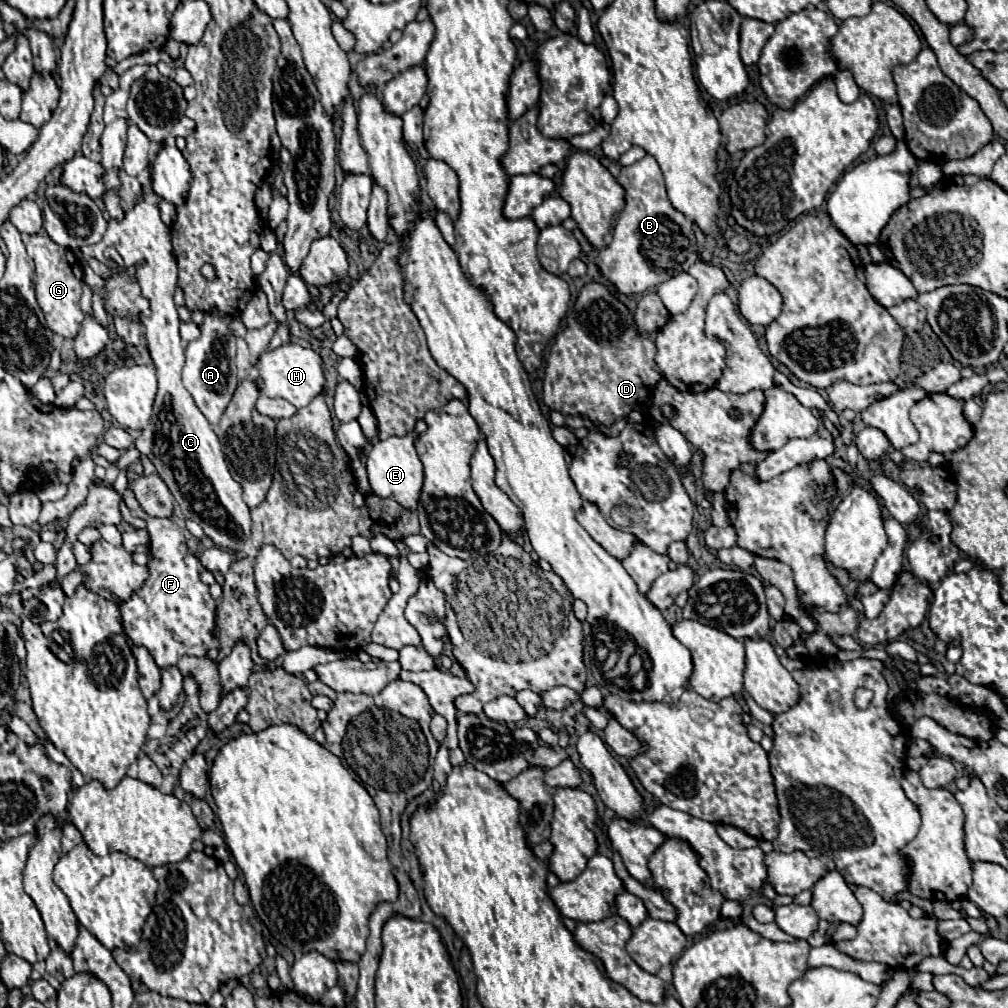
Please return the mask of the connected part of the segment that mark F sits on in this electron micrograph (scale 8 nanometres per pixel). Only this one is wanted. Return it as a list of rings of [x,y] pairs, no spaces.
[[[134,463],[120,472],[114,486],[124,492],[126,506],[140,518],[148,522],[150,534],[150,552],[152,558],[148,560],[146,568],[150,576],[144,580],[142,588],[132,592],[128,600],[122,602],[122,626],[134,646],[144,646],[158,668],[176,666],[184,676],[196,680],[200,690],[200,706],[204,712],[210,712],[218,706],[222,698],[220,674],[218,664],[208,658],[208,646],[214,640],[216,628],[216,602],[208,592],[208,586],[200,580],[202,564],[200,560],[188,550],[184,534],[180,526],[172,518],[146,518],[142,514],[138,502],[130,494],[127,485],[127,471],[143,470],[141,463]]]

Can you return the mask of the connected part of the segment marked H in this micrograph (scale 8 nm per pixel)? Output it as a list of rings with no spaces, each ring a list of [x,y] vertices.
[[[298,344],[280,346],[278,350],[266,350],[258,360],[258,382],[262,382],[264,394],[270,398],[282,398],[294,404],[296,408],[304,408],[312,402],[314,396],[324,392],[324,362],[322,356],[312,348],[302,348]]]

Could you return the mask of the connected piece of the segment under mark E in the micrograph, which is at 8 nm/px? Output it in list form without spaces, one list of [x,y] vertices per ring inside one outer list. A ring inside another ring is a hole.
[[[420,418],[420,420],[416,420],[416,426],[412,432],[408,432],[404,436],[392,436],[386,442],[378,442],[376,446],[372,446],[368,460],[366,460],[372,492],[378,494],[380,498],[394,498],[396,502],[400,502],[404,508],[408,508],[412,512],[416,510],[416,504],[418,504],[418,498],[422,492],[422,482],[424,482],[422,462],[420,462],[420,458],[416,454],[416,446],[414,446],[422,432],[426,432],[426,422]]]

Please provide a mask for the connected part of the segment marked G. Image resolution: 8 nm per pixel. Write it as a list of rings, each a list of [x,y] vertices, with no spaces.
[[[34,234],[30,236],[26,250],[30,258],[36,264],[36,300],[44,312],[44,318],[54,334],[60,334],[64,338],[74,338],[80,330],[80,324],[84,320],[84,314],[80,310],[80,296],[82,296],[82,266],[78,258],[72,254],[72,250],[58,246],[50,236],[46,234]]]

